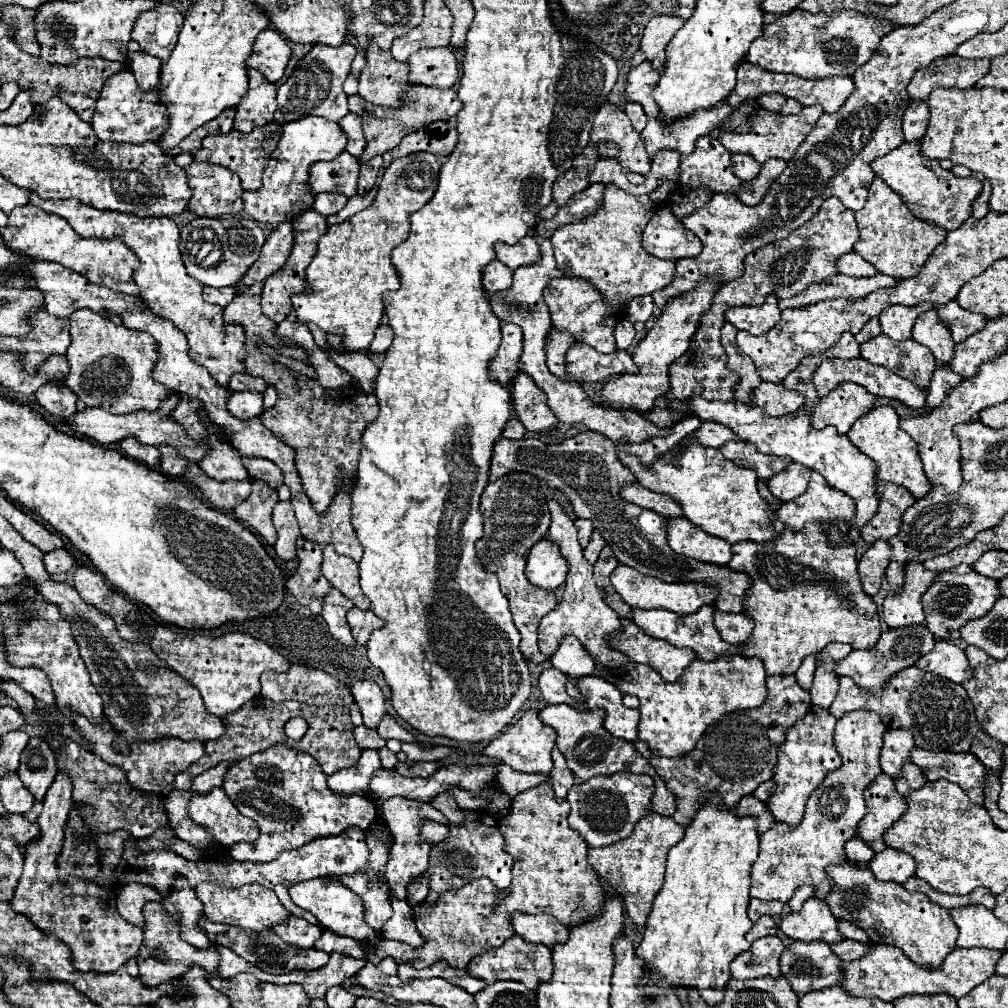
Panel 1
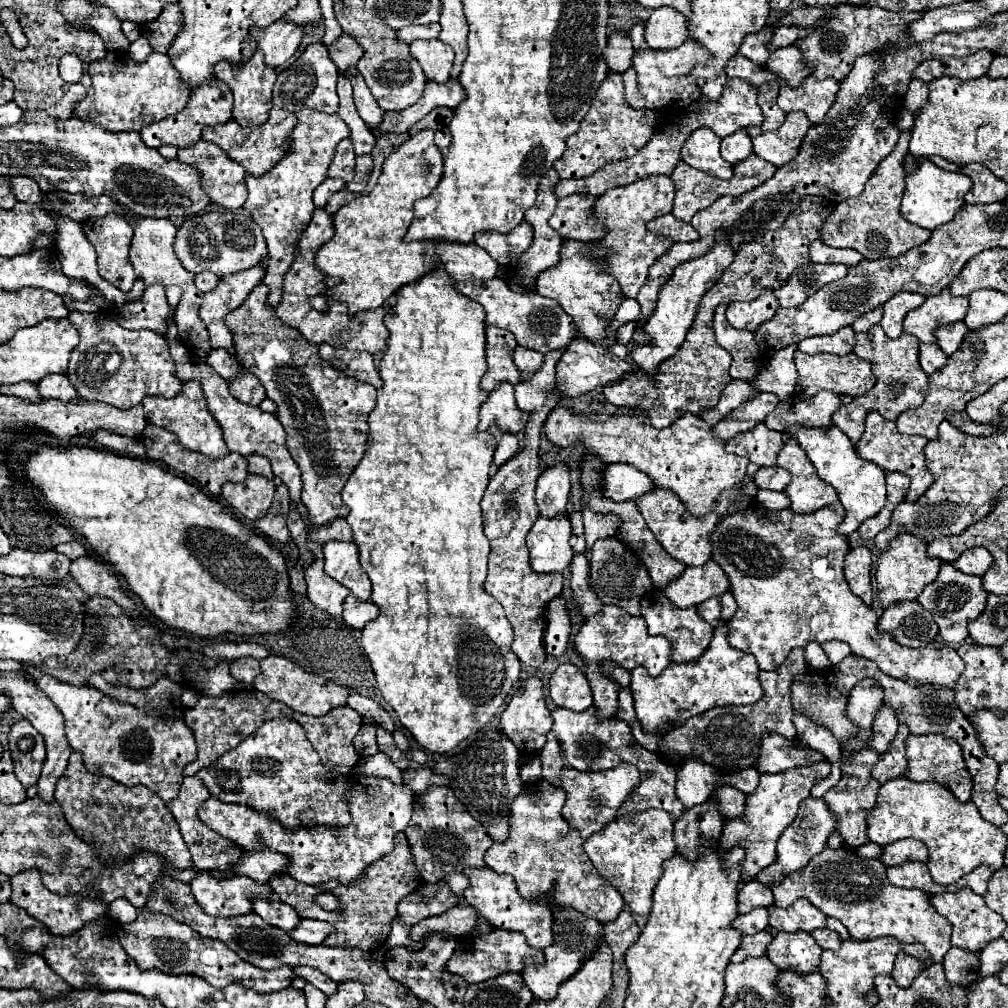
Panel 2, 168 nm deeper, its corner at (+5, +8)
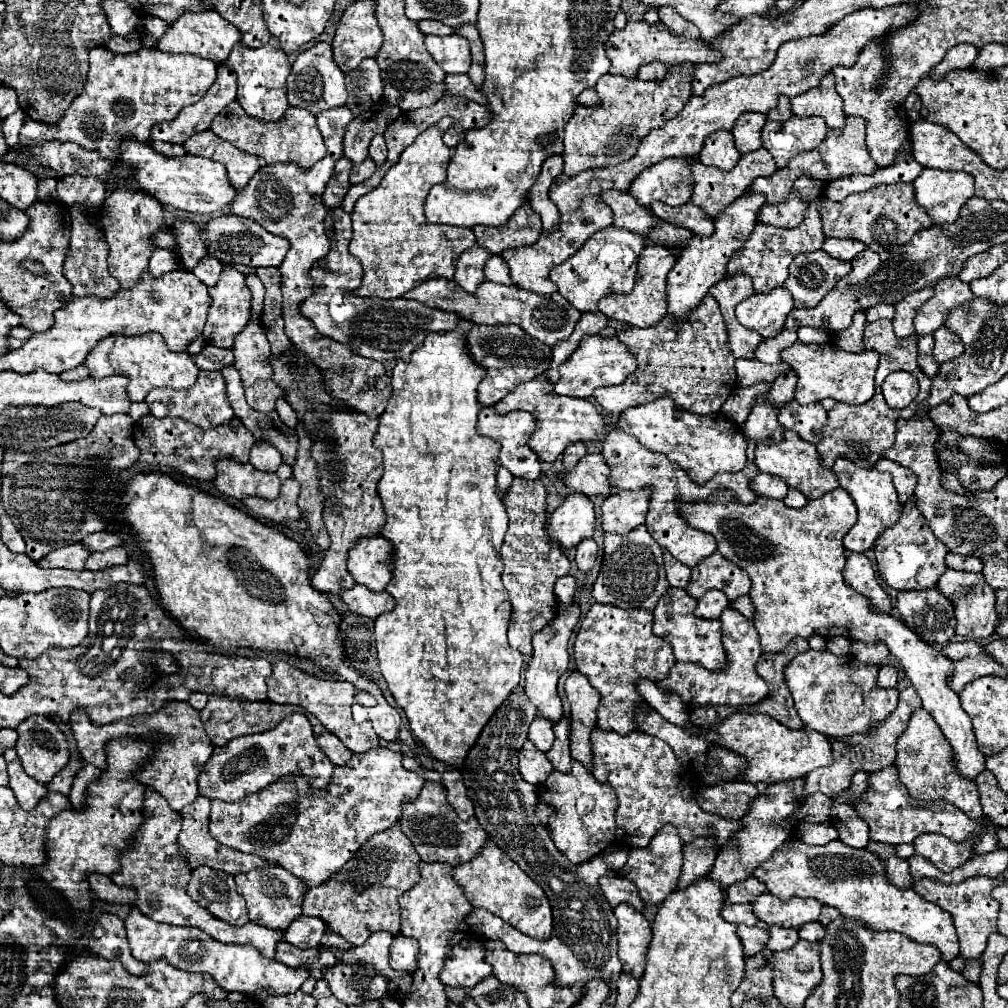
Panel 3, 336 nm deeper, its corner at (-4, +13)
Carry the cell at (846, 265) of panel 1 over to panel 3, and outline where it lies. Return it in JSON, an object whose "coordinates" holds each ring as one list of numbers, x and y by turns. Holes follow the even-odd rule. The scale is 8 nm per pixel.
{"coordinates":[[826,239,822,249,836,259,842,261,852,261,860,251,866,249,866,245,862,241,854,241,854,239]]}

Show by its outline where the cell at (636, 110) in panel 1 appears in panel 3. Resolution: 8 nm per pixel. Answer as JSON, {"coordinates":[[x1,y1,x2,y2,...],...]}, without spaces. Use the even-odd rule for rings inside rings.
{"coordinates":[[654,61,654,63,642,65,636,77,638,77,640,81,662,81,664,75,666,75,666,65]]}

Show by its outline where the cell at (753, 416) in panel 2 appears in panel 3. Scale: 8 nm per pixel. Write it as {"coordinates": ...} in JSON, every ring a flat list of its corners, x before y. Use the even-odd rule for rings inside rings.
{"coordinates":[[794,369,784,371,784,375,778,375,778,379,772,383,772,389,768,395,758,397,758,401,770,401,770,403,786,403,794,399,794,387,796,387,798,375]]}

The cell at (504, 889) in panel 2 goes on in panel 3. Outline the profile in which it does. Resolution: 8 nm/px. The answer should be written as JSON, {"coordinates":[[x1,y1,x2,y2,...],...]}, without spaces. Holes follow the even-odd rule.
{"coordinates":[[486,839,484,849,468,863,456,865,452,879,460,885,472,907,480,907,510,923,518,931,534,939,550,939,552,933,552,911,550,903,538,883,534,883,502,849]]}

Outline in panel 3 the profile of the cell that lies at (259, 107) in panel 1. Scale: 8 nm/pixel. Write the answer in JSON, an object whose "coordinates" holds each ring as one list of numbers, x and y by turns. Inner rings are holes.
{"coordinates":[[272,37,266,45,262,45,258,49,250,49,250,47,238,43,230,51,226,65,232,67,238,75,238,103,242,105,242,109,250,117,256,117,256,119,262,119,262,121,282,119,282,115,288,107,286,79,292,71,292,63,288,61,286,53,282,51,278,39]]}

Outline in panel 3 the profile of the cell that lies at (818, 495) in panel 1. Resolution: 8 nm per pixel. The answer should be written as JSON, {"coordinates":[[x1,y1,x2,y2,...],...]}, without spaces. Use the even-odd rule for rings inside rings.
{"coordinates":[[784,431,784,439,780,443,758,443,754,463,760,472,784,479,788,483,788,487,798,489,810,501,822,497,828,491,834,491,838,487,838,477,834,477,834,471,822,469,816,445,810,445,808,441,800,439,794,431]]}

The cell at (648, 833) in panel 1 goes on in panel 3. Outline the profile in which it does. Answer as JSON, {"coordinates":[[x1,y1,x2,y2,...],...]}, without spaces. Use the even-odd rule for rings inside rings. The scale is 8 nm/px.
{"coordinates":[[664,825,648,847,630,849,628,863,622,867,622,871,618,871,618,875,630,879,638,887,642,901,652,905,652,903,662,903,676,889,680,871,682,871,682,839,678,837,674,825]]}

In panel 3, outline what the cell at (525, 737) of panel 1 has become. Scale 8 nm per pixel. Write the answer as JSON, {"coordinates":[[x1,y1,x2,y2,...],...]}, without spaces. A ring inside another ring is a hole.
{"coordinates":[[574,603,574,607,566,607,566,611,562,611,562,607,556,613,556,619,550,621,550,625,542,627,542,631,534,633,532,645,534,645,534,653,532,659,526,667,526,685,524,691,528,693,530,701,538,707,538,715,550,719,552,723,556,723,562,717,562,701,558,697,558,677,568,669,568,639,576,627,580,619,580,607,578,603]]}

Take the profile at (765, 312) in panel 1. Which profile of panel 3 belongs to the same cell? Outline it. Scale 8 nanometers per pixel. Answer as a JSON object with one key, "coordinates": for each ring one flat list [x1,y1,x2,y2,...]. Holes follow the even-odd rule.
{"coordinates":[[784,287,772,289,770,293,756,293,736,307,738,321,758,331,764,339,776,337,786,323,788,313,794,309,792,295]]}

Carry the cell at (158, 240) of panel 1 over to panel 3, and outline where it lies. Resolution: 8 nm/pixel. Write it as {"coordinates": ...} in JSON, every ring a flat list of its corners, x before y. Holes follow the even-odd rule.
{"coordinates":[[164,229,160,231,156,237,154,237,154,243,156,247,162,247,162,249,170,249,170,251,176,251,174,249,174,235,170,229]]}

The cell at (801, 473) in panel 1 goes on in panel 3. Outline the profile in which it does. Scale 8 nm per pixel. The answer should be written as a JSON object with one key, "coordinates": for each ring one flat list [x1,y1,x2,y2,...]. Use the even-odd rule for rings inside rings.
{"coordinates":[[758,473,752,481,750,481,750,489,758,495,758,497,766,497,766,499,778,499,782,501,786,497,788,485,772,475,766,473]]}

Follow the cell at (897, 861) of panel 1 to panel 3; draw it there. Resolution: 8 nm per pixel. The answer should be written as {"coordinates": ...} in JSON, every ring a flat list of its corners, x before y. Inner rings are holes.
{"coordinates":[[974,829,970,839,956,843,938,833,924,833,914,839,914,847,916,847,916,855,928,859,940,871,950,873,952,869,960,867,974,855,972,847,980,835,982,835,982,829]]}

